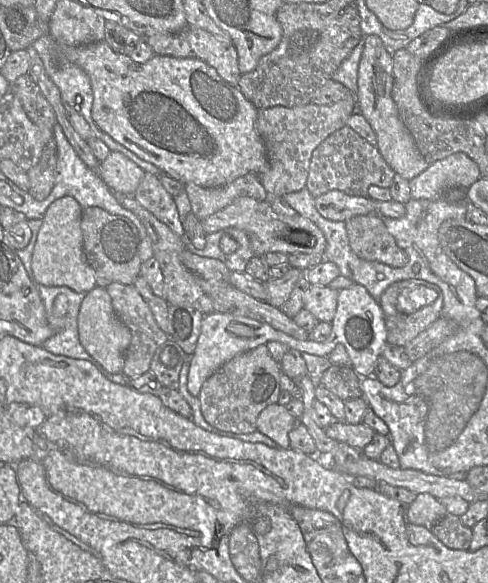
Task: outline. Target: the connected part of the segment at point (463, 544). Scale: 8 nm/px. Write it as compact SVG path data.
M447 513L431 529L435 537L446 547L468 550L471 543L472 529L462 524L460 517Z

